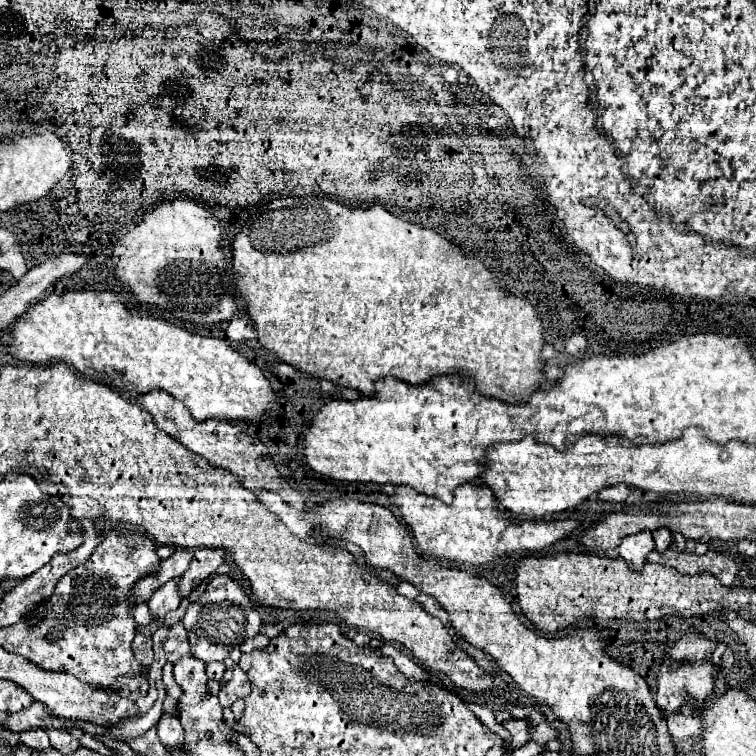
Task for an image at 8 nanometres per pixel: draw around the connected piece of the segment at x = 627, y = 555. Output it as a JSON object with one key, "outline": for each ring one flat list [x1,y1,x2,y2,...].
{"outline":[[638,532,638,534,628,534,624,536,624,540,618,546,620,556,624,556,624,560,636,568,638,572,642,570,642,566,646,564,646,556,648,552,654,550,654,540,650,532]]}

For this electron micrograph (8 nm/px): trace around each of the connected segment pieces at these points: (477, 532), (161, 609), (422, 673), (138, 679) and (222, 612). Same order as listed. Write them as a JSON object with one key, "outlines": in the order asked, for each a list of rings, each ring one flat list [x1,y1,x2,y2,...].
{"outlines":[[[460,484,450,504,444,504,434,496,416,494,416,490,408,486,398,486,390,496,390,502,400,508,400,514,410,526,420,550,440,562,486,564,512,552,536,552,566,538,568,532,576,528,576,520,532,522,514,518,514,514,508,514,506,510,502,512,490,488,478,484]],[[180,576,178,578,172,578,168,584,160,586,156,590,156,594,148,600,148,606,150,606,150,612,156,616,156,620,160,618,160,614,166,614,170,610,176,610,180,606,180,596,176,592,176,584,180,582]],[[384,644,382,652,386,656,390,656,396,664,396,668,408,678,408,680,430,680,430,672,422,666,418,666,414,660,410,660,406,654,402,654,400,650,396,650,392,644]],[[144,674,132,676,132,678,122,678,120,680,120,690,118,694,135,702,140,696,146,696,148,692,148,680]],[[216,574,210,578,202,596,192,602,186,610,182,624,188,630,188,640,192,656,202,662,222,662,228,658,234,646,242,646,248,638,254,638,262,628,262,618,258,614,258,604,244,592,244,588,226,574]]]}

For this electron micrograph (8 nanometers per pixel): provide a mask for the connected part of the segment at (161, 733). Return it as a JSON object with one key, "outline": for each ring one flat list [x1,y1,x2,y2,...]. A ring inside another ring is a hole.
{"outline":[[162,714,160,722,158,722,158,738,164,746,180,744,184,740,184,730,182,730,180,720,172,714]]}

